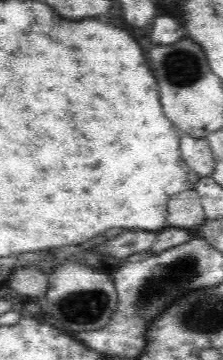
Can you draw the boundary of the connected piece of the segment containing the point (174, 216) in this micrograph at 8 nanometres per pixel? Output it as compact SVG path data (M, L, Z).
M194 187L172 195L167 204L167 211L165 228L190 229L200 227L207 220L200 195Z

